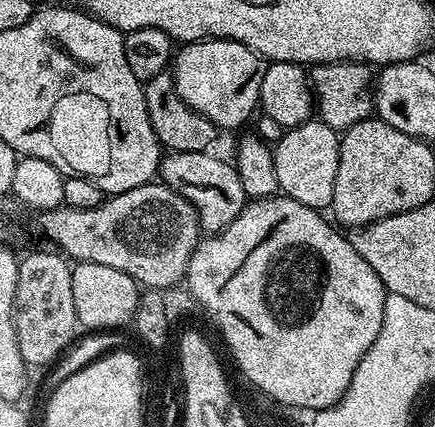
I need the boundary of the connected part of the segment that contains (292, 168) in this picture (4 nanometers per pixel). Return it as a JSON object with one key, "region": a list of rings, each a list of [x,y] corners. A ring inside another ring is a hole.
{"region":[[[310,118],[305,123],[282,131],[281,139],[272,145],[275,178],[278,179],[279,189],[284,195],[290,196],[295,202],[303,202],[303,206],[311,206],[318,210],[325,210],[333,203],[335,194],[335,174],[339,174],[339,150],[341,136],[331,126],[321,120]]]}

